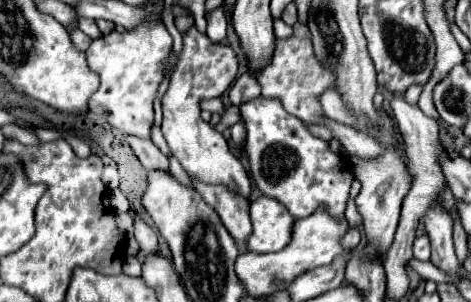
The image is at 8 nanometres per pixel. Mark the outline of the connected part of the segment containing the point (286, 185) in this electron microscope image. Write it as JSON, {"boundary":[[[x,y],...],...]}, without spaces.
{"boundary":[[[257,97],[245,103],[241,107],[241,117],[247,129],[245,153],[249,173],[265,197],[281,201],[295,219],[309,217],[321,203],[329,207],[331,215],[343,215],[353,181],[345,157],[331,153],[327,143],[313,137],[297,117],[289,115],[281,103],[277,103],[277,99]]]}

